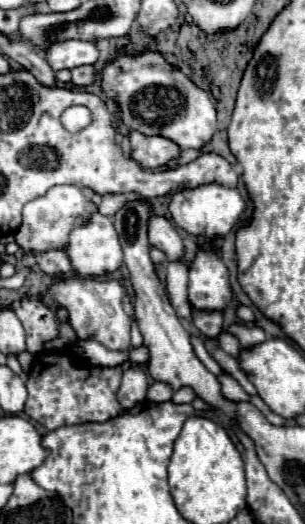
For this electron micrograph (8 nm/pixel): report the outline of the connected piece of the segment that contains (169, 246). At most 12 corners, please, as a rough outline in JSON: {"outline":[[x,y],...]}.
{"outline":[[165,215],[149,217],[149,243],[169,261],[183,255],[181,235]]}

